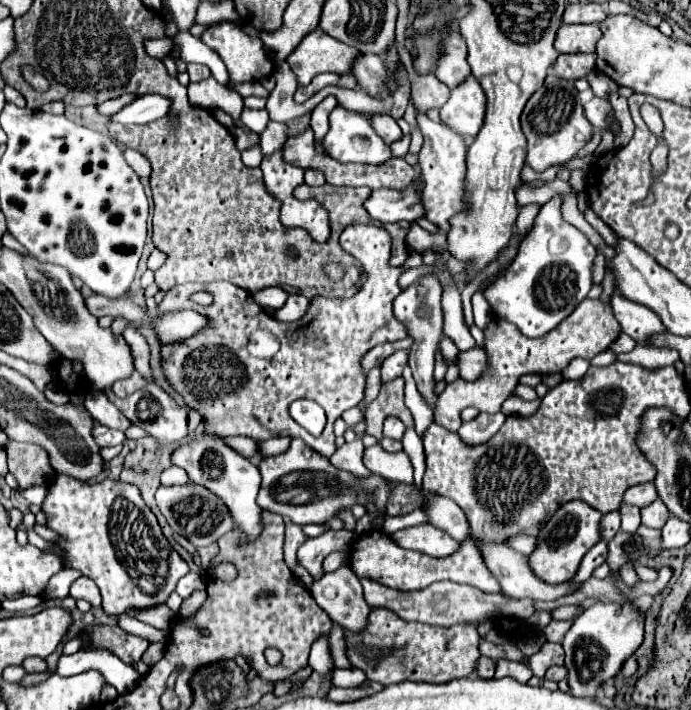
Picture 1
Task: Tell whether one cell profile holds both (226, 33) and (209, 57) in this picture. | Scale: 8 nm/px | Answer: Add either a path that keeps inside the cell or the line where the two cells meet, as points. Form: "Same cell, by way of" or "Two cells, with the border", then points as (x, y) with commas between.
Two cells, with the border (200, 38), (210, 49), (214, 49), (222, 57), (222, 61), (226, 64), (233, 84)

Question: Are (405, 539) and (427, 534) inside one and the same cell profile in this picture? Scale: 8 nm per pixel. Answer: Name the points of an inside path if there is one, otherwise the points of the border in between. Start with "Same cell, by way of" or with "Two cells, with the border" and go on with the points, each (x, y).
Same cell, by way of (416, 533)

